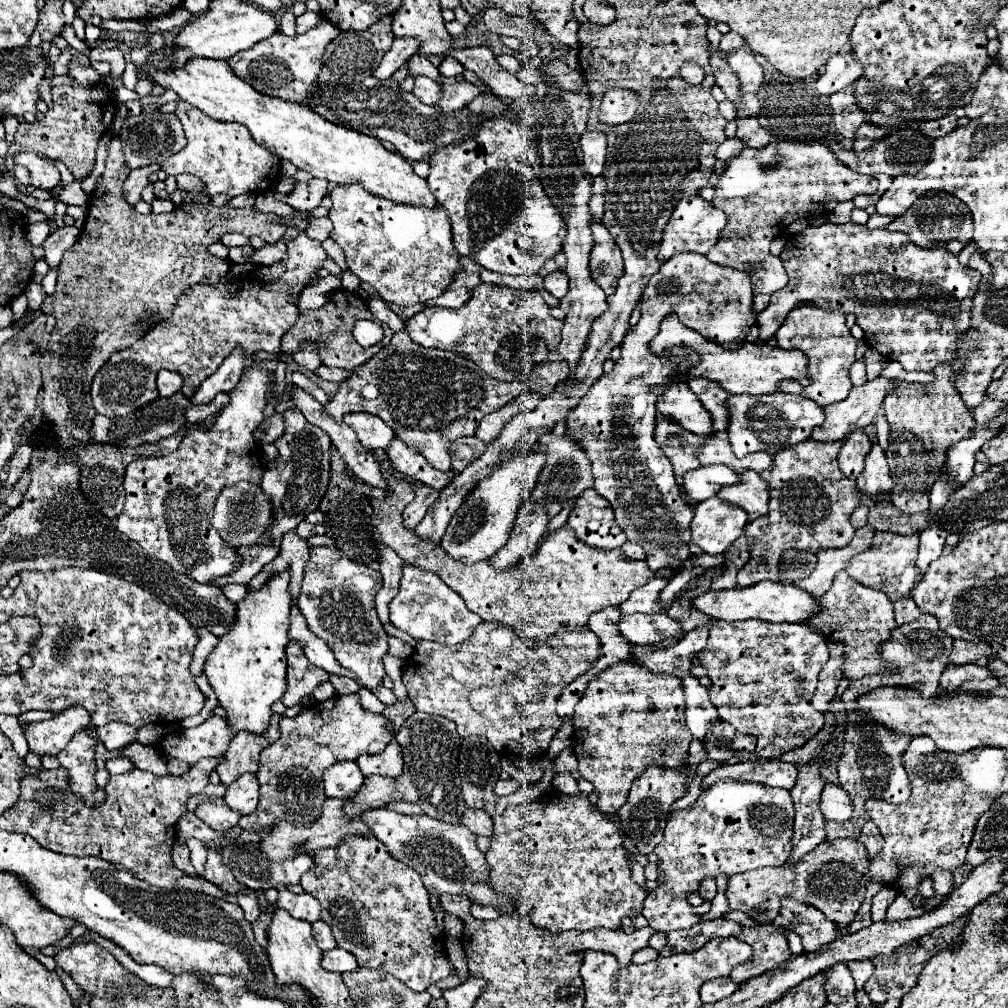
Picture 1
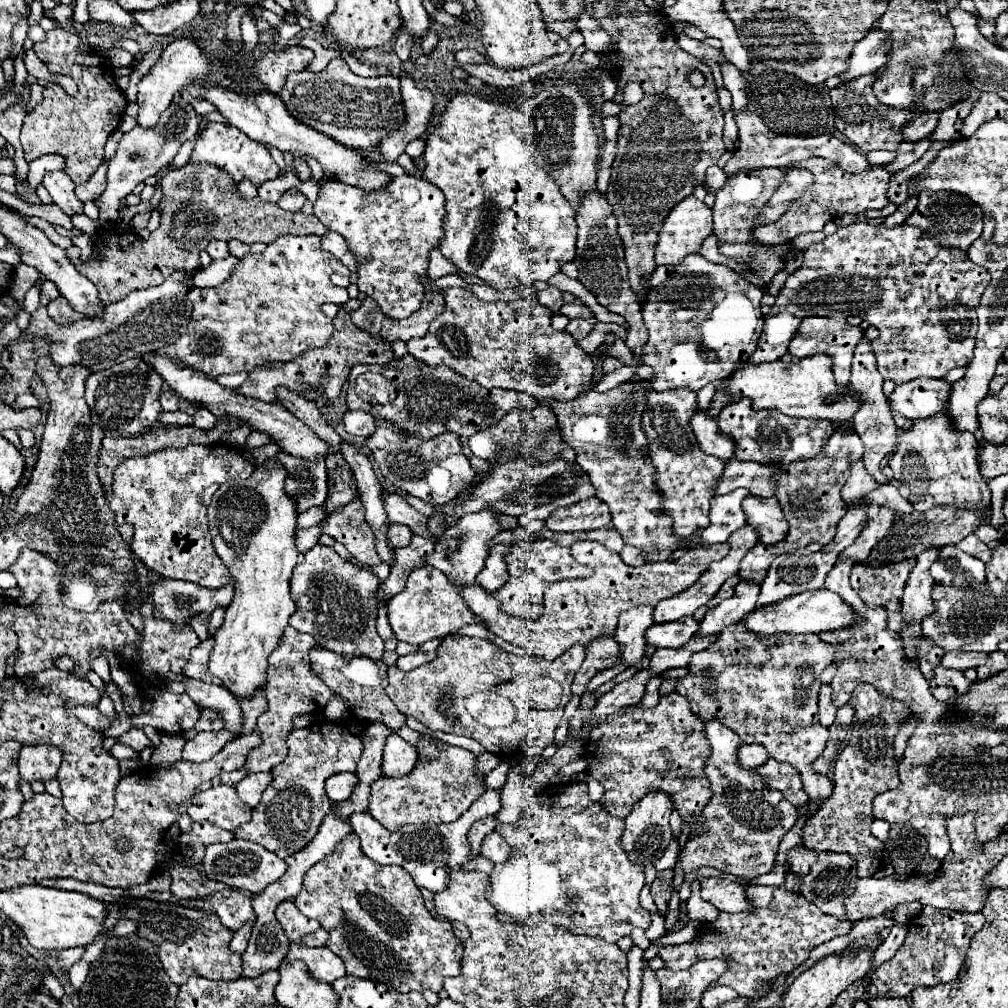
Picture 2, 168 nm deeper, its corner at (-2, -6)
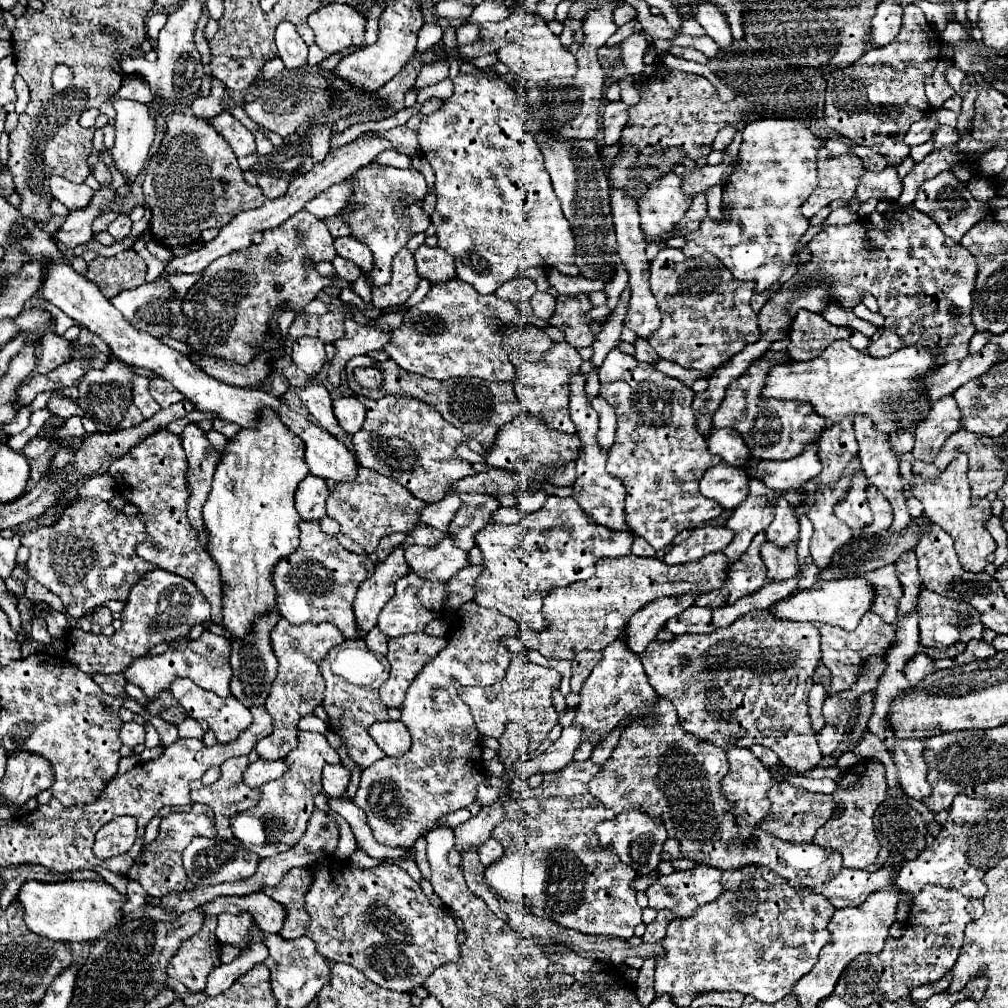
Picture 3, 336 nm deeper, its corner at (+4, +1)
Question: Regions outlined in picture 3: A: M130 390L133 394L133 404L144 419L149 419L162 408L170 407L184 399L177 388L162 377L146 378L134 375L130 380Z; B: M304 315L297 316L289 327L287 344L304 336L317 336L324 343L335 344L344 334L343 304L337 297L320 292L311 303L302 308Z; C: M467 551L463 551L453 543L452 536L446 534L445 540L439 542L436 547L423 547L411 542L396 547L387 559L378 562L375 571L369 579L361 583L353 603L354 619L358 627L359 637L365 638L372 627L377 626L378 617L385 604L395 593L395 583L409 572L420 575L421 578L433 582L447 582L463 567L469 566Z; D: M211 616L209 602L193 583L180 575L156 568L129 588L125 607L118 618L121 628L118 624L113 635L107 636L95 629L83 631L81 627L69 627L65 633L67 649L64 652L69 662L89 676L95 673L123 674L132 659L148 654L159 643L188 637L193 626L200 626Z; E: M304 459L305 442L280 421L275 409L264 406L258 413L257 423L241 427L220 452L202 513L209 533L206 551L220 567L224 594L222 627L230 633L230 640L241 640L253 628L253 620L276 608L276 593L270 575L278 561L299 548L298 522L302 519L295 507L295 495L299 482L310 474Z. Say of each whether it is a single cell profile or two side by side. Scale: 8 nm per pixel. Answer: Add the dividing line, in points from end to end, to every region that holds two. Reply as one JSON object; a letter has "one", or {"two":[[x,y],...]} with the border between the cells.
{"A":{"two":[[150,379],[148,381],[149,394],[161,408]]},"B":{"two":[[319,296],[326,304],[328,310],[323,314],[304,314]]},"C":{"two":[[407,544],[404,547],[403,553],[409,571]]},"D":"one","E":"one"}

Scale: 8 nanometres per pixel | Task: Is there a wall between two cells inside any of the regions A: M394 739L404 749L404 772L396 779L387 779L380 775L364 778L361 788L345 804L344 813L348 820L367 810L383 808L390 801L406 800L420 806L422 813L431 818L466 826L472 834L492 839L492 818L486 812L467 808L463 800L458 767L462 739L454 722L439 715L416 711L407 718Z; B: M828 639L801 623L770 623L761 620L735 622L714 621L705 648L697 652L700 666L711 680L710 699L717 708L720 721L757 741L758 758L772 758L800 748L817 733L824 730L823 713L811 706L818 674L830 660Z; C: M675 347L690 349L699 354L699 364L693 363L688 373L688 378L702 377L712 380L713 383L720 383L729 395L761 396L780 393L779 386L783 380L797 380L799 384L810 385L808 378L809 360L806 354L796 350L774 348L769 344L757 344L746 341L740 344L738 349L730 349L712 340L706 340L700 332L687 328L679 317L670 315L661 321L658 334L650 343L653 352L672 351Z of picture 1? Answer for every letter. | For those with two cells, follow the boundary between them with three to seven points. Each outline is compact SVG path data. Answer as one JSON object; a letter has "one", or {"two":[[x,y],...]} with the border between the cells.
{"A":"one","B":"one","C":"one"}

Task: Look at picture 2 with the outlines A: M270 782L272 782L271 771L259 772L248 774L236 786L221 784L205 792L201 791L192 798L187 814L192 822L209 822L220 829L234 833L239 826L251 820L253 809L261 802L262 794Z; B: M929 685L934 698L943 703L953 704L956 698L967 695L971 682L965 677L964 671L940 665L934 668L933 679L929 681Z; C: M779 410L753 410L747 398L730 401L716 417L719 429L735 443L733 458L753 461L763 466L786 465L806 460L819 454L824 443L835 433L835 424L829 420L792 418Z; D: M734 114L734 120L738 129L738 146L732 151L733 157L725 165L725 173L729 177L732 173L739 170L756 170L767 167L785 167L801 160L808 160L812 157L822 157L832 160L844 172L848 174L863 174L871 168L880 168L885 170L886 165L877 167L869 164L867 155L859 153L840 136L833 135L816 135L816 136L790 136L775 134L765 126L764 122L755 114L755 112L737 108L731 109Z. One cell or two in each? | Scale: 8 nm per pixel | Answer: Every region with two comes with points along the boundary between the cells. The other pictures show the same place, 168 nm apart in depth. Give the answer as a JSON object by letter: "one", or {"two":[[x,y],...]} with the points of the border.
{"A":{"two":[[234,786],[236,796],[252,809]]},"B":"one","C":"one","D":"one"}

